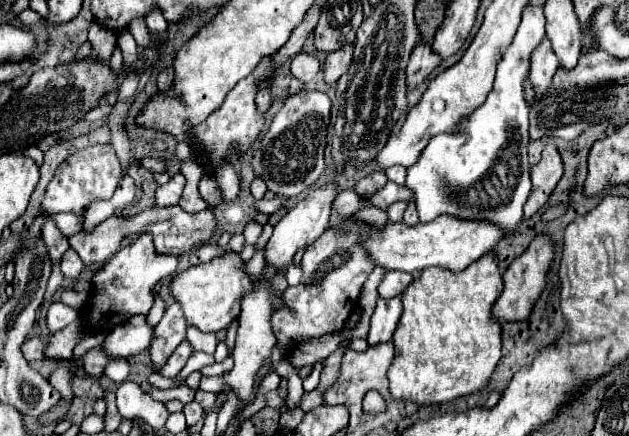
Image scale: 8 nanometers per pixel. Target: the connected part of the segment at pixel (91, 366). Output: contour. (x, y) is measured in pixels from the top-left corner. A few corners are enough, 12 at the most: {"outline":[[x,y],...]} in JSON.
{"outline":[[99,348],[89,350],[81,358],[91,378],[103,376],[109,358],[99,354]]}

